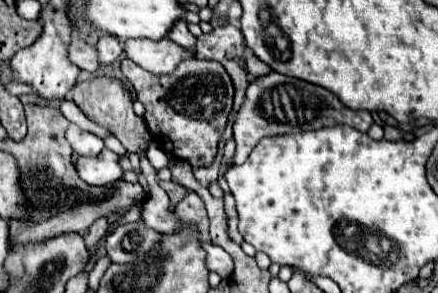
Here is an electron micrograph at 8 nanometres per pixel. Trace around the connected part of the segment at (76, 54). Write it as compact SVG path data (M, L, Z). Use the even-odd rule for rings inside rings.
M74 37L70 41L70 49L68 49L68 57L74 65L78 65L80 69L86 69L86 71L96 71L100 65L98 65L98 55L96 55L96 49L92 45L88 45L86 41L82 41L80 37Z

